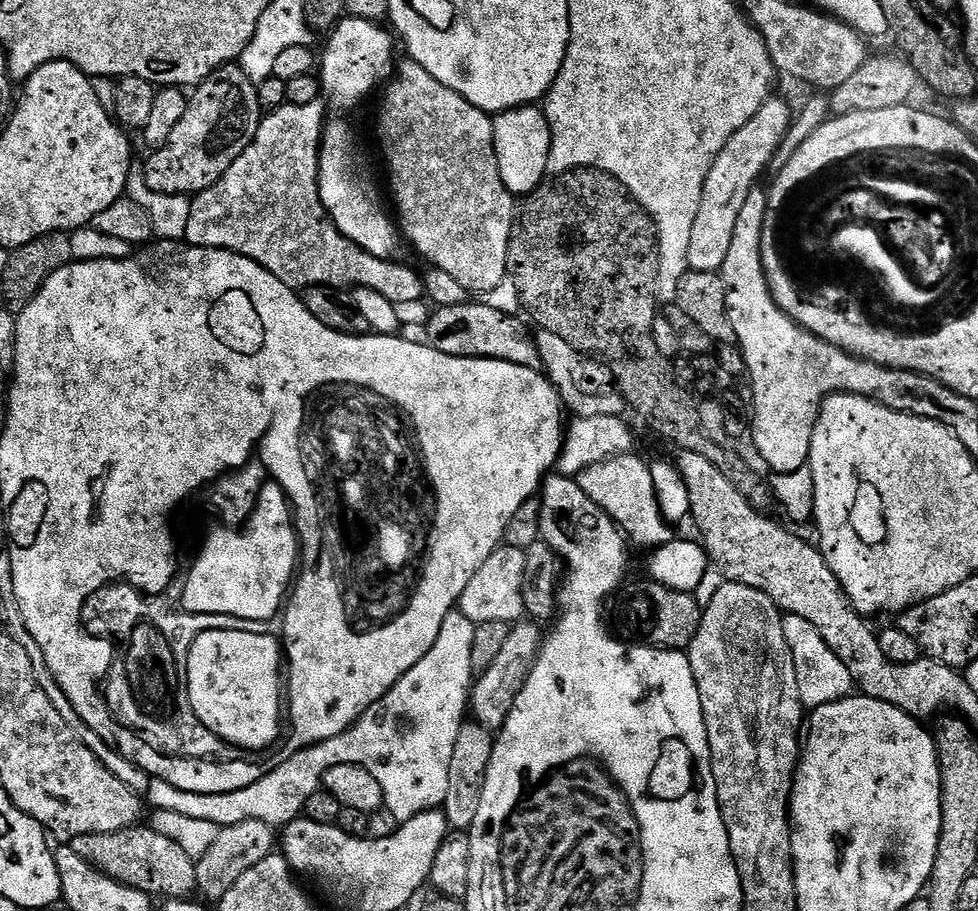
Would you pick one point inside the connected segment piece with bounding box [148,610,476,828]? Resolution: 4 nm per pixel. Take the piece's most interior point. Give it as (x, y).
(406, 739)

